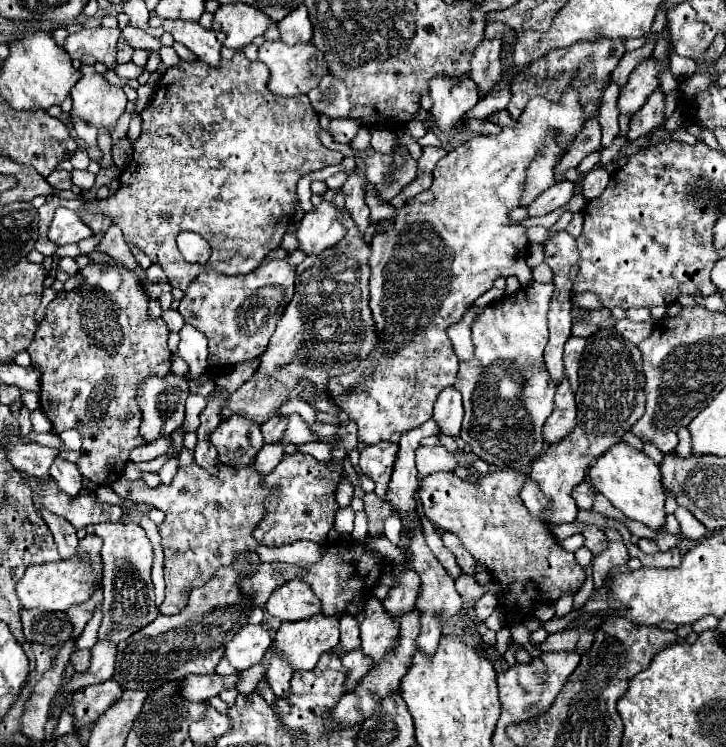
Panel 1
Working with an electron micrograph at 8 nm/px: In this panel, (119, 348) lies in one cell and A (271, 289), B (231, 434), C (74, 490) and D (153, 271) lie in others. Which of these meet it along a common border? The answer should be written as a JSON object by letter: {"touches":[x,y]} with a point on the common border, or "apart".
{"A":"apart","B":"apart","C":{"touches":[79,470]},"D":{"touches":[142,289]}}

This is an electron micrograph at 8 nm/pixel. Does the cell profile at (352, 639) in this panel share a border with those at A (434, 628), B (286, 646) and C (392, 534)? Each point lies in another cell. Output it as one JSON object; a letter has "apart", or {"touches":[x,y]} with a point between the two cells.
{"A":"apart","B":{"touches":[338,628]},"C":"apart"}

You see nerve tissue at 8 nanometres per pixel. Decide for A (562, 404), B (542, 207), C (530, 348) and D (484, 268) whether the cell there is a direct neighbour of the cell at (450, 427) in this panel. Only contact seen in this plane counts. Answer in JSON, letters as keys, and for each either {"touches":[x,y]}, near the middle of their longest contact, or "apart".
{"A":"apart","B":"apart","C":{"touches":[463,407]},"D":{"touches":[437,397]}}

